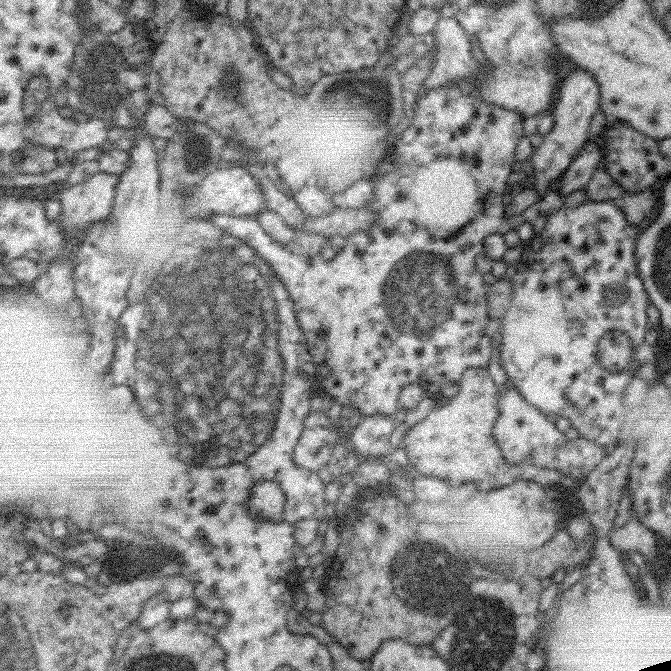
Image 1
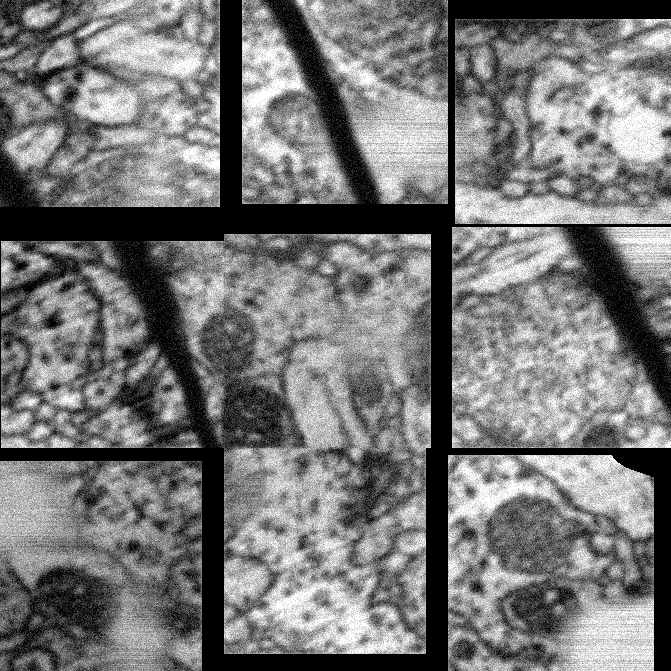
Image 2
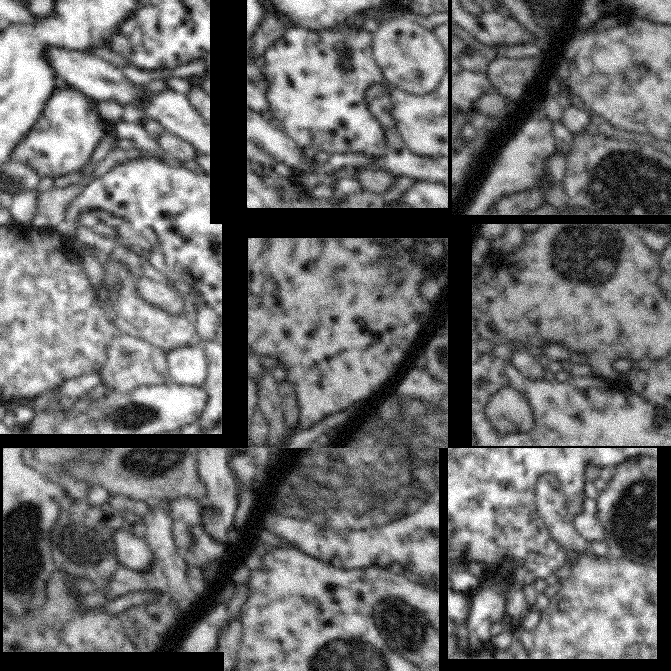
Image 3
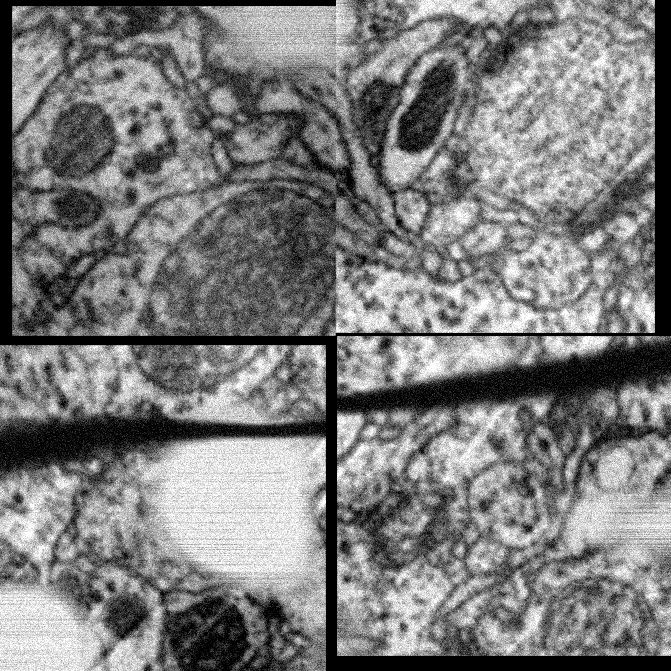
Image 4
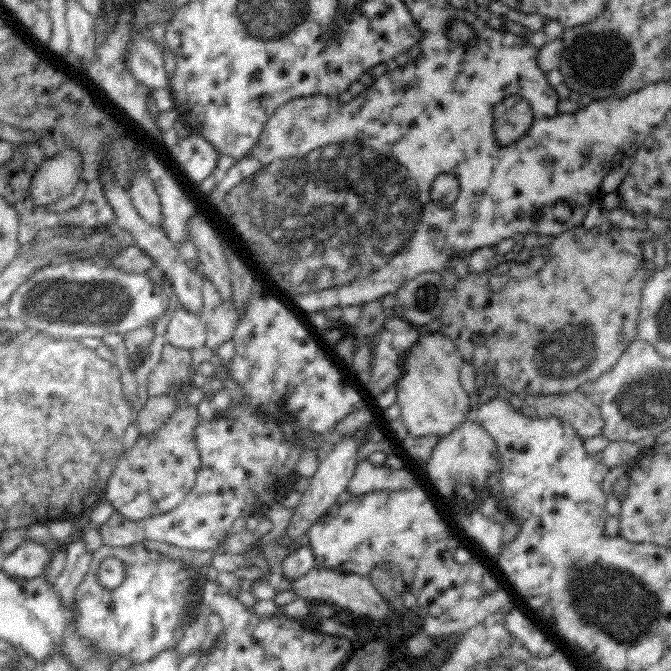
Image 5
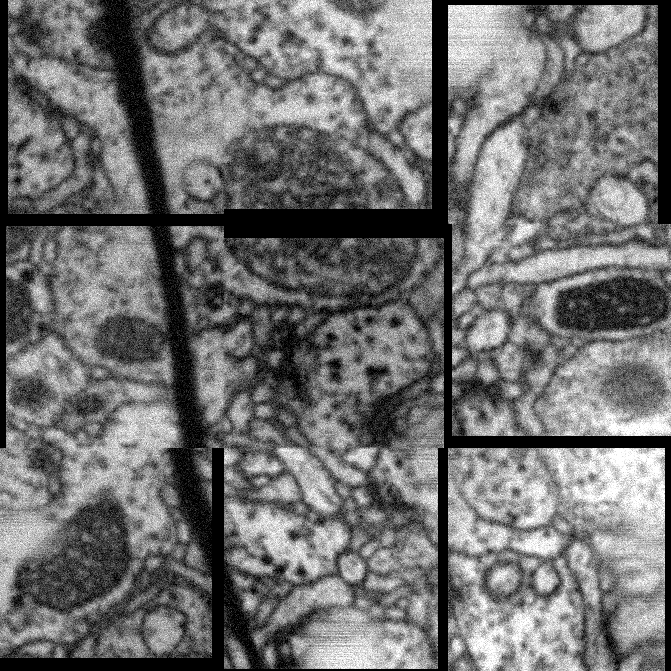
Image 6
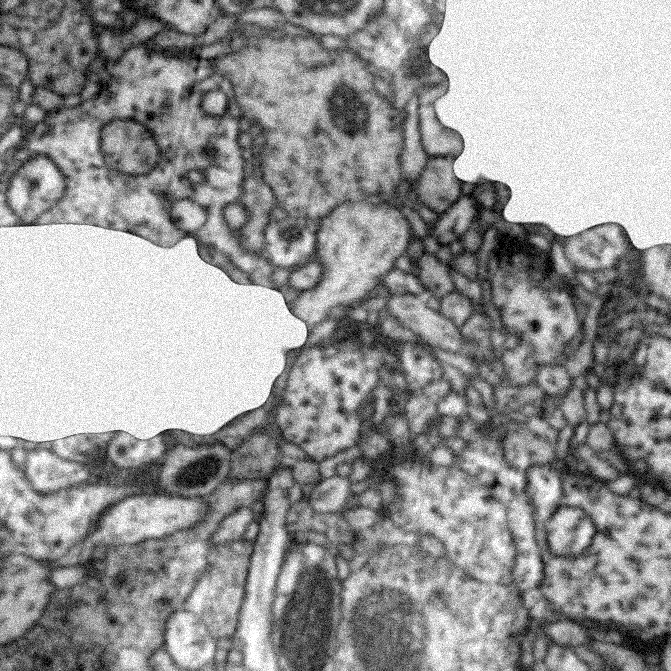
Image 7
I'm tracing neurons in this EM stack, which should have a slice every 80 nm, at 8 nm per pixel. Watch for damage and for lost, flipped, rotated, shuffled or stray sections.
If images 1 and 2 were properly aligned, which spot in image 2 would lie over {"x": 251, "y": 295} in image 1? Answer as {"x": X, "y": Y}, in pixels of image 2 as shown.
{"x": 336, "y": 11}

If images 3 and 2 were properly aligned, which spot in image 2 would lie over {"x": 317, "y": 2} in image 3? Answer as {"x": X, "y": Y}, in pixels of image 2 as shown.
{"x": 93, "y": 574}

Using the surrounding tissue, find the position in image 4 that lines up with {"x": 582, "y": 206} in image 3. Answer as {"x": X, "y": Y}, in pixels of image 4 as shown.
{"x": 225, "y": 590}

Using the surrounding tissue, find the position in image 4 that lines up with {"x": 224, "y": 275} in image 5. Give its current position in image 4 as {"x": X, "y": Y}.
{"x": 344, "y": 213}

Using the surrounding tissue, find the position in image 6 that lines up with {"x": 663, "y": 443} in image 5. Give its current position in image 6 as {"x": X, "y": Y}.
{"x": 15, "y": 431}

